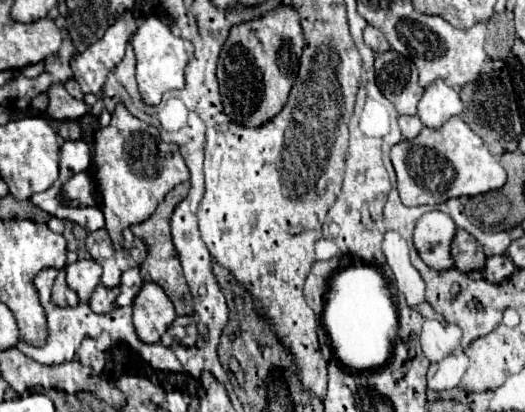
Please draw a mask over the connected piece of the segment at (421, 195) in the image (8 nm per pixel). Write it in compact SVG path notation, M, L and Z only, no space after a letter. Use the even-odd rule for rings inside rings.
M451 117L437 129L423 129L415 139L405 139L391 149L401 203L407 207L437 205L453 197L475 197L499 189L507 181L505 169L489 153L483 139L461 117Z

